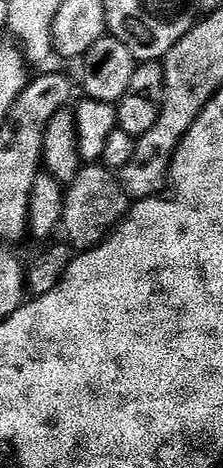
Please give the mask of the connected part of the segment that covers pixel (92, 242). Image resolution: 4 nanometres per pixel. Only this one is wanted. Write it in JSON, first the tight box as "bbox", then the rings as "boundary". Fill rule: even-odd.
{"bbox":[60,163,130,250],"boundary":[[[88,163],[81,168],[64,194],[64,214],[60,220],[62,233],[73,250],[95,249],[125,217],[128,216],[130,198],[120,186],[119,176],[100,163]]]}

